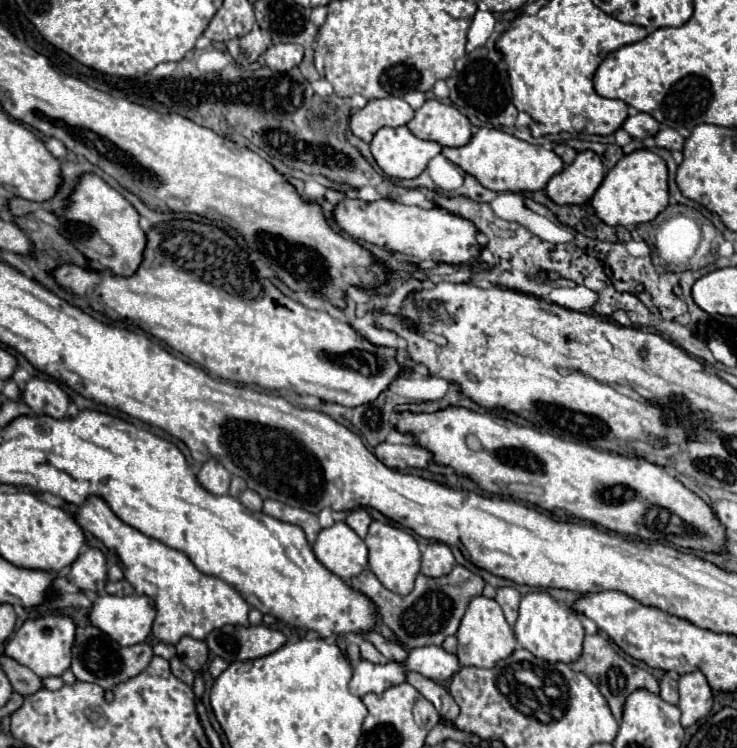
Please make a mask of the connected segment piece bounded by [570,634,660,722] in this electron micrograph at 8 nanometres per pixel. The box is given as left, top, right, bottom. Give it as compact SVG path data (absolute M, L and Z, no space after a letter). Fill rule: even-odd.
M594 634L594 636L586 636L584 638L584 652L582 656L570 664L572 670L576 672L584 672L596 686L598 690L602 692L602 696L608 700L610 704L610 710L614 714L614 718L620 722L622 720L622 710L624 710L624 702L626 698L634 692L634 690L640 690L640 688L646 688L650 692L660 692L660 686L658 686L658 680L650 674L650 672L644 672L640 668L634 668L630 662L622 660L610 646L608 642L600 636L600 634Z

